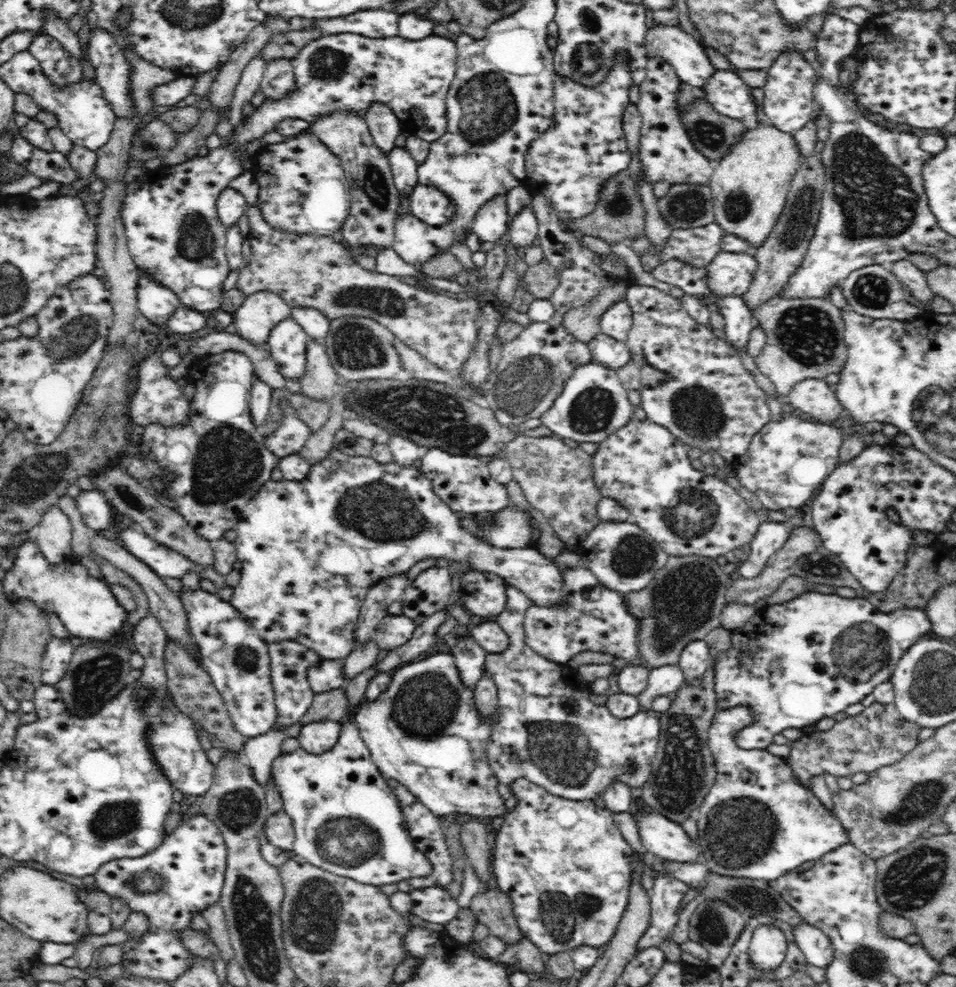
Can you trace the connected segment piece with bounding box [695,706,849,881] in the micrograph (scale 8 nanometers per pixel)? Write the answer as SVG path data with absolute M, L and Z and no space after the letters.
M748 707L720 708L715 712L713 724L708 732L708 746L712 751L716 767L715 783L703 803L697 808L695 818L698 825L697 844L700 862L710 872L729 877L744 877L754 880L776 880L808 861L818 861L828 851L849 842L847 830L839 817L831 813L820 800L795 778L787 761L764 750L744 750L735 743L736 734L750 725L753 712Z

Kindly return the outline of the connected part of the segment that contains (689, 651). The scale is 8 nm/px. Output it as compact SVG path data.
M693 640L681 653L679 666L682 669L685 684L693 684L708 670L713 651L704 640Z

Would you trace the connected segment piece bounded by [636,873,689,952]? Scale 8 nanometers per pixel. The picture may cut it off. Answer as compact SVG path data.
M655 874L653 888L650 890L650 926L637 942L636 952L646 947L658 947L662 941L670 939L678 922L678 906L689 886L666 874Z

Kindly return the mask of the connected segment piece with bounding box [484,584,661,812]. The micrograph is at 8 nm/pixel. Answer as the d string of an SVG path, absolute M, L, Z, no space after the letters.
M506 584L506 591L509 592L507 598L507 604L505 610L496 616L497 624L502 628L502 631L508 635L508 650L506 652L498 652L498 654L488 653L485 662L485 673L491 676L494 684L497 688L498 697L498 708L497 712L500 714L499 723L496 724L496 732L492 732L492 744L498 746L504 754L487 754L489 758L489 764L491 769L495 772L497 779L500 781L499 793L506 800L506 807L508 812L511 811L517 805L517 798L511 791L511 784L515 782L516 779L526 779L538 786L541 786L544 790L548 791L554 796L562 797L571 801L582 802L583 800L594 800L604 791L607 790L608 786L611 786L614 782L626 783L632 788L642 788L649 779L650 762L654 760L657 753L657 744L660 735L660 716L657 712L652 710L644 710L638 712L635 716L628 718L615 718L611 712L608 710L606 705L596 706L596 704L590 702L588 694L590 694L591 682L585 681L576 670L570 666L566 666L566 663L556 663L548 662L548 658L540 656L539 653L534 652L534 650L528 647L527 641L525 640L524 633L524 620L528 608L532 605L532 602L522 593L520 590L512 589L512 587Z

